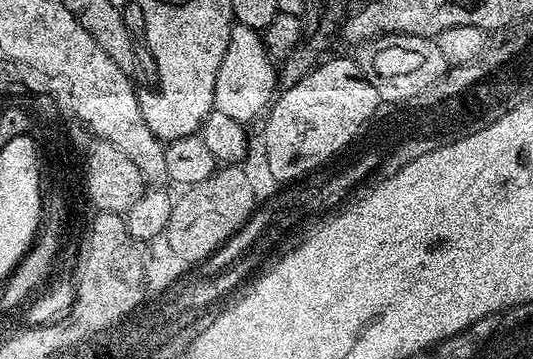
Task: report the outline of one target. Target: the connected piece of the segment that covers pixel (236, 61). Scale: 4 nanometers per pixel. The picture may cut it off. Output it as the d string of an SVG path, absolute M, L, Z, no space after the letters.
M241 25L235 26L226 42L226 52L216 73L214 110L224 113L224 117L232 117L237 123L249 124L253 115L261 116L271 106L276 95L274 87L276 88L276 67L268 58L266 48L262 46L259 32Z

